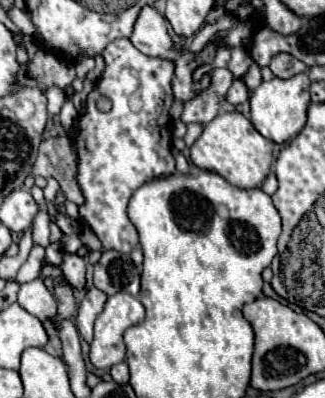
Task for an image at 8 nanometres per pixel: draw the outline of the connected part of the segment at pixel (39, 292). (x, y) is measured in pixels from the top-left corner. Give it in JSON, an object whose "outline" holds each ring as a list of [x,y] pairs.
{"outline":[[[41,276],[33,282],[21,284],[17,302],[21,304],[21,308],[25,308],[29,314],[33,314],[39,320],[51,320],[57,312],[57,302],[53,294],[45,288]]]}

